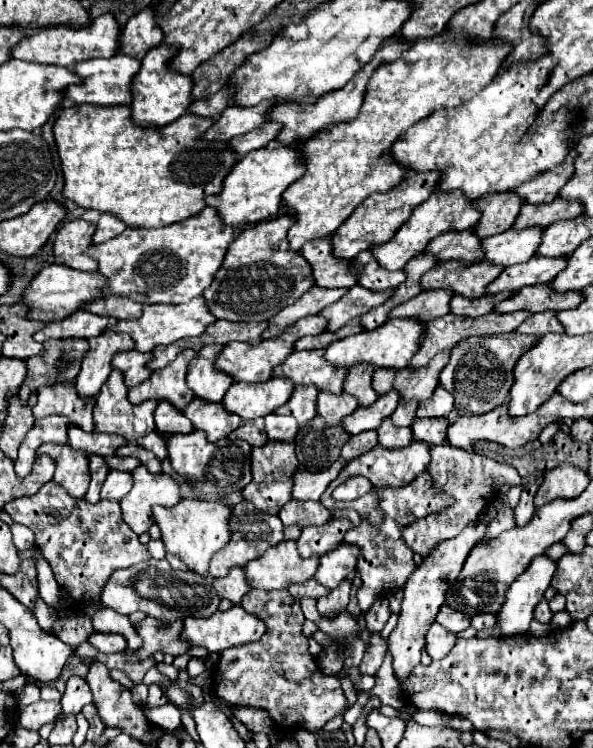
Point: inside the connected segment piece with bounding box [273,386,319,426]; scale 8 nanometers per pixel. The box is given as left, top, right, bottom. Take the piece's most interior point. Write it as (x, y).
(301, 405)

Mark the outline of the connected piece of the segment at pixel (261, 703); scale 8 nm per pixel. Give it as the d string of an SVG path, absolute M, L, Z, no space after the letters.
M249 590L241 606L261 618L267 632L247 644L223 650L217 668L213 670L213 684L223 684L227 694L239 690L239 706L259 708L269 712L279 732L319 730L327 720L347 708L345 694L335 676L323 674L317 660L309 654L307 636L303 636L303 612L299 600L291 598L287 590Z

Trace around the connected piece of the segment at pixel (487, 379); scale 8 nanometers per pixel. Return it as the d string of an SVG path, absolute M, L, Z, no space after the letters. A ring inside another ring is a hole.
M491 334L479 338L465 338L459 342L449 356L449 364L439 376L439 386L445 388L455 398L455 408L469 414L485 414L497 406L509 402L509 388L513 382L513 366L525 350L535 344L535 338L523 334ZM509 370L509 382L507 382Z

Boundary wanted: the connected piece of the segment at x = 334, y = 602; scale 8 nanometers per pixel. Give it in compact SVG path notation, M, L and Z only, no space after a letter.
M347 580L341 582L341 586L337 586L335 590L331 590L327 596L317 600L317 610L321 616L327 614L339 614L347 608L349 604L349 592L351 592L351 584Z

